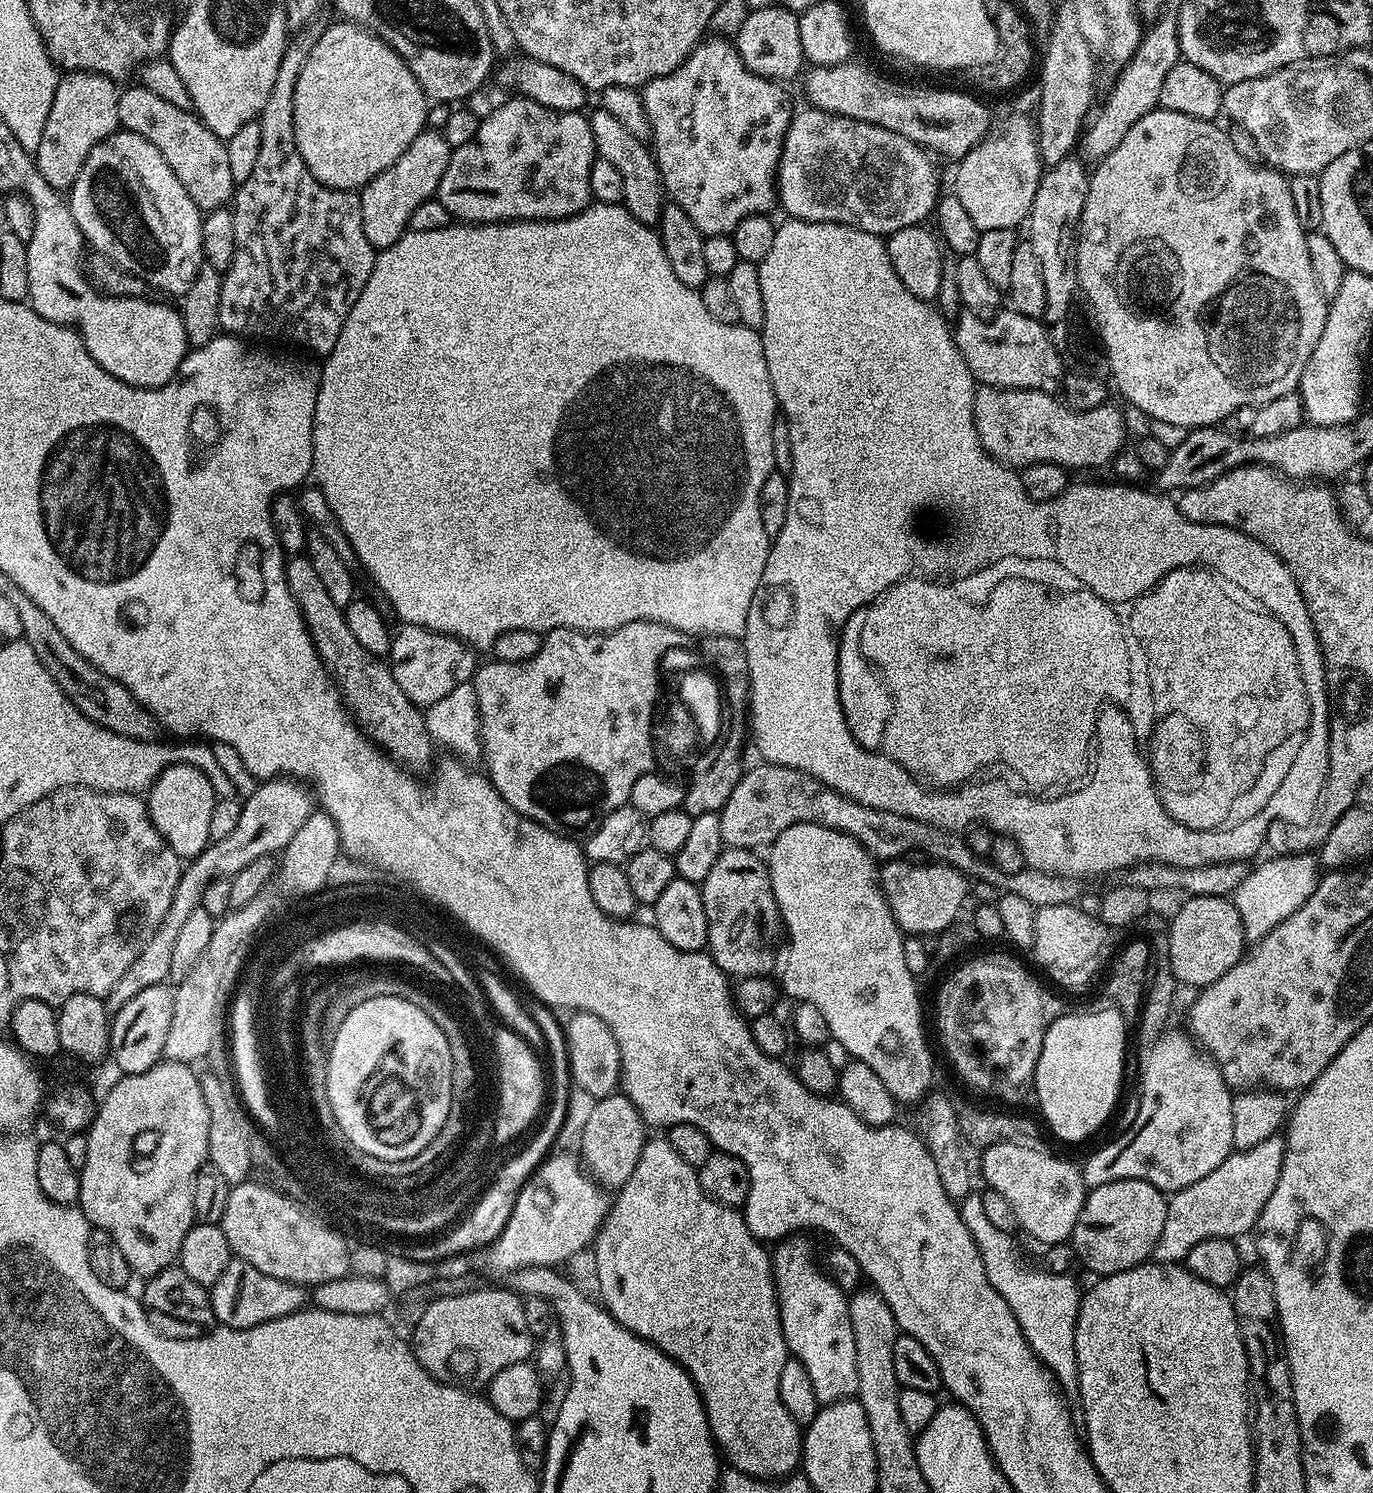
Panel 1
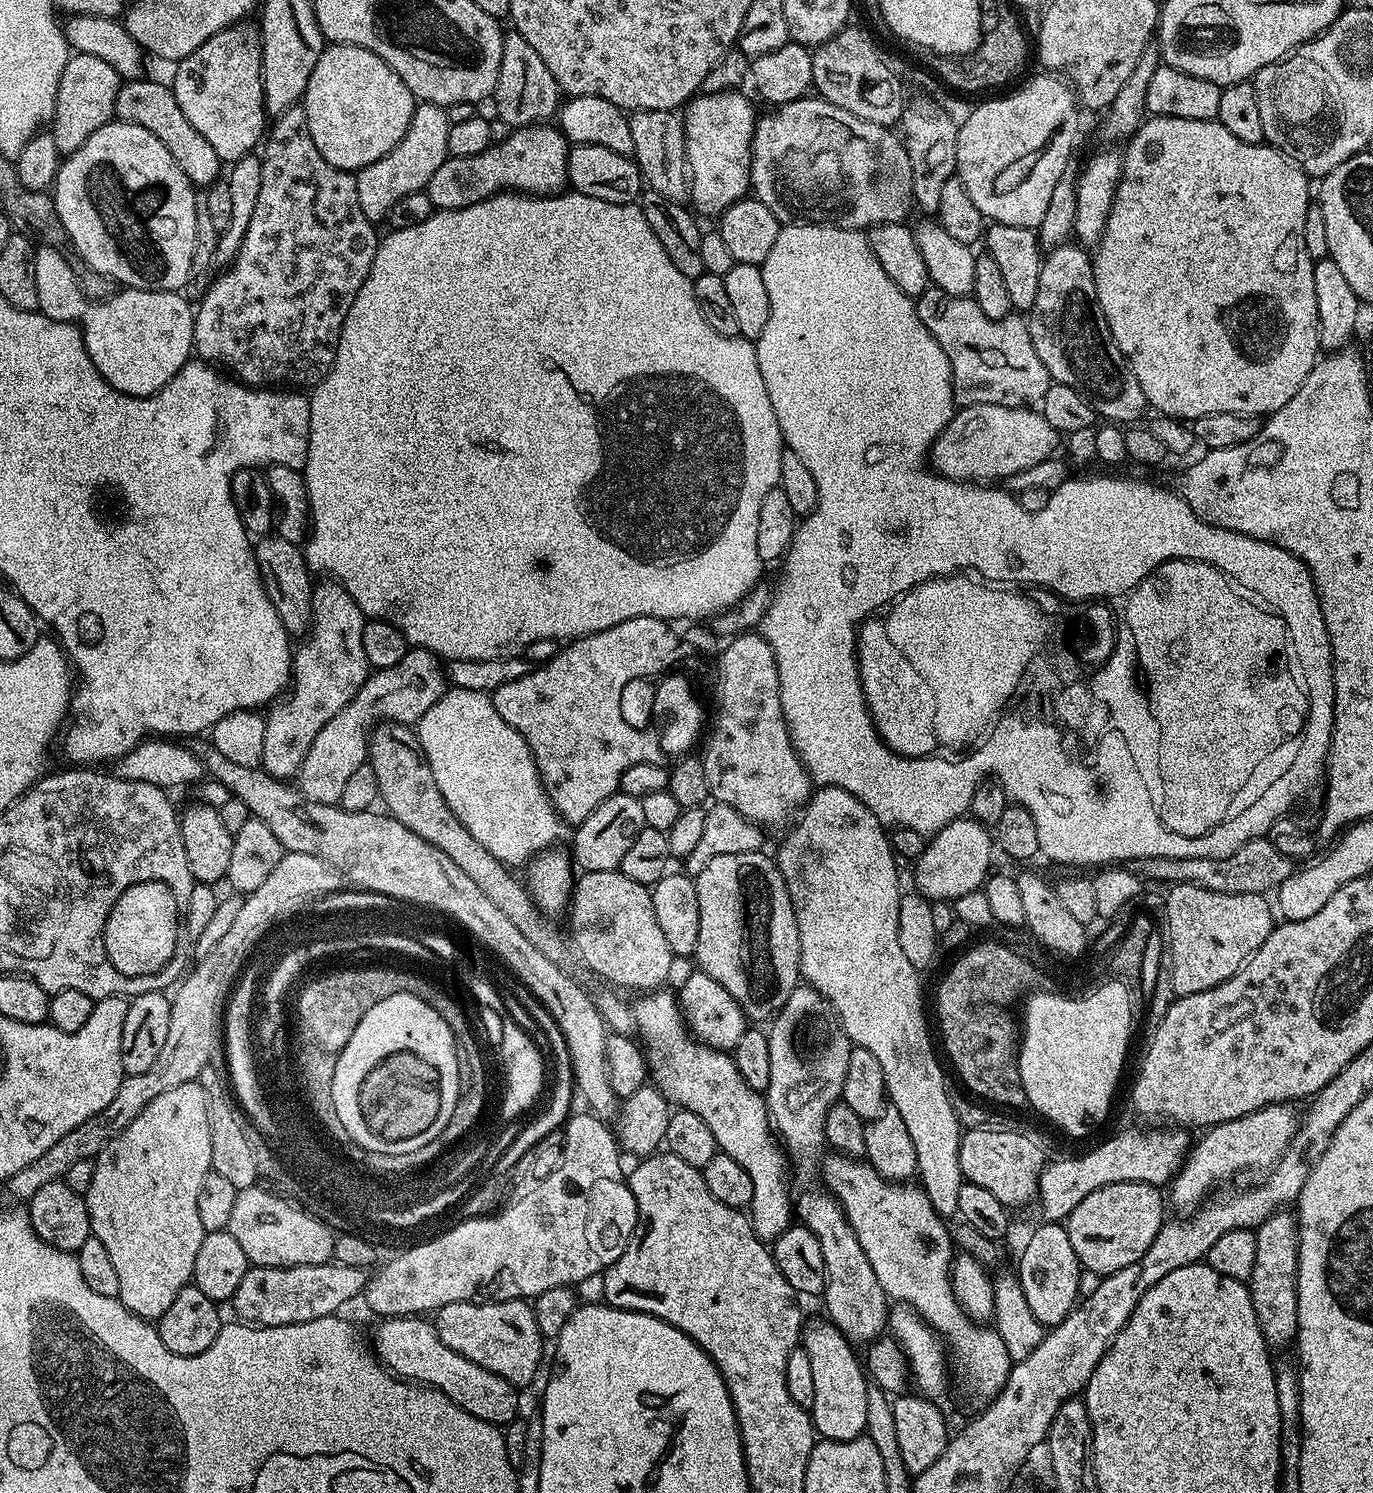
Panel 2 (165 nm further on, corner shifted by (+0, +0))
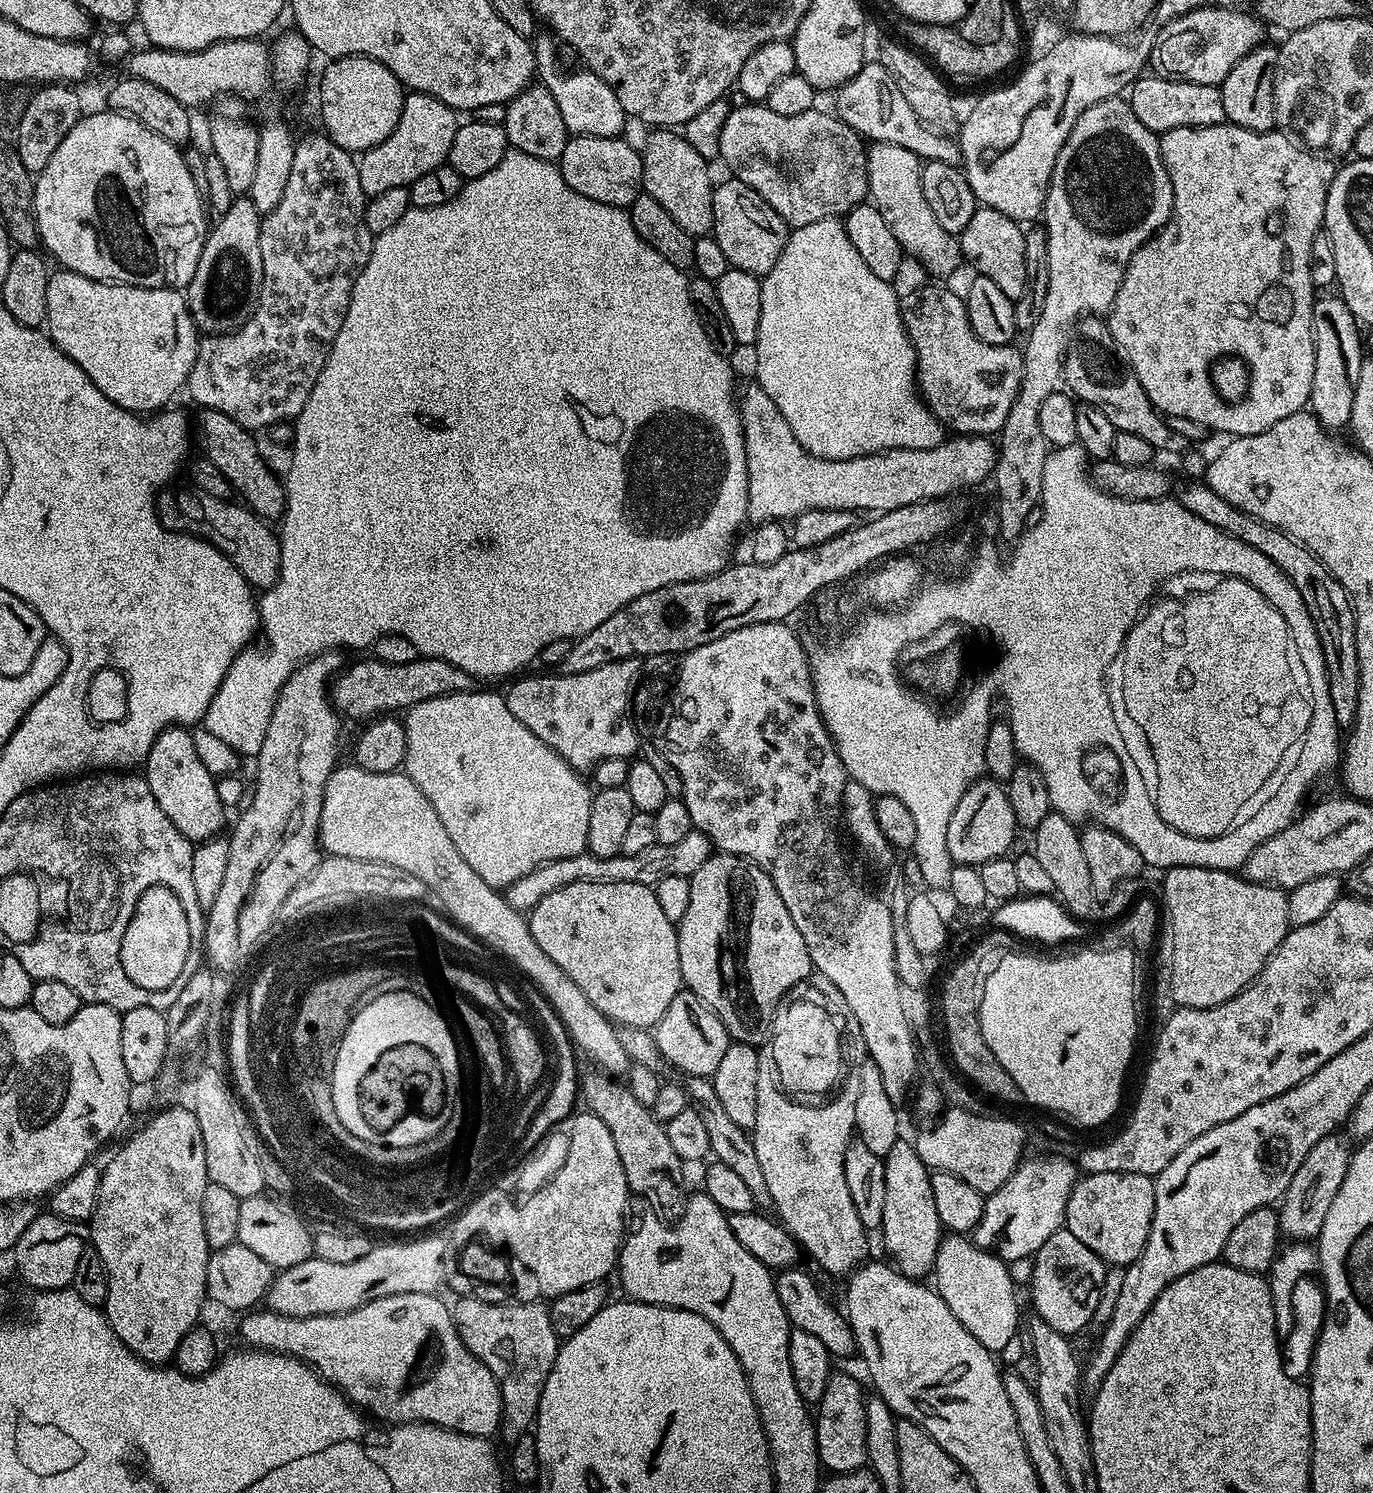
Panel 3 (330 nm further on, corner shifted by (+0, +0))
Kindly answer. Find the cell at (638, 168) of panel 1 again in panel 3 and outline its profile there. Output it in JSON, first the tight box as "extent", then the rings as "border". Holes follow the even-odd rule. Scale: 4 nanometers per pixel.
{"extent":[534,35,626,138],"border":[[[537,35],[534,40],[536,71],[544,87],[550,90],[554,102],[558,102],[562,122],[566,122],[569,133],[572,136],[597,136],[598,138],[620,136],[623,133],[626,117],[622,110],[622,102],[618,102],[618,94],[614,94],[614,90],[610,90],[610,86],[606,86],[606,82],[602,82],[602,78],[598,78],[598,74],[593,72],[587,70],[555,72],[557,41],[551,35],[539,36]]]}

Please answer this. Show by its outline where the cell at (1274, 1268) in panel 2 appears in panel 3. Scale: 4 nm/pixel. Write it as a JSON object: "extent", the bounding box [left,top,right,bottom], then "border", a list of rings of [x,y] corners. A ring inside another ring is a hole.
{"extent":[1278,1134,1353,1242],"border":[[[1333,1134],[1314,1142],[1310,1154],[1302,1158],[1302,1166],[1294,1170],[1290,1186],[1286,1186],[1278,1201],[1281,1237],[1292,1242],[1312,1242],[1319,1237],[1322,1222],[1326,1222],[1326,1214],[1330,1211],[1339,1187],[1342,1186],[1342,1178],[1346,1178],[1348,1163],[1352,1160],[1353,1149],[1348,1148],[1349,1141],[1341,1136]]]}

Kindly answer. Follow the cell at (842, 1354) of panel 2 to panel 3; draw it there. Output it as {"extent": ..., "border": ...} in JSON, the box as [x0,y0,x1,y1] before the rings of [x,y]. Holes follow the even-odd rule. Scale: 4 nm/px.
{"extent":[815,1370,867,1473],"border":[[[840,1370],[833,1371],[826,1382],[826,1394],[822,1394],[815,1413],[816,1445],[821,1465],[829,1473],[858,1472],[867,1465],[866,1454],[866,1392],[852,1376]]]}

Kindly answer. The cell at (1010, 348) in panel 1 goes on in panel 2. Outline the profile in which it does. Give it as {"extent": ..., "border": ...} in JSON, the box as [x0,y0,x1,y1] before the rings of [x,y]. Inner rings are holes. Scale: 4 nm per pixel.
{"extent":[915,287,1050,406],"border":[[[929,287],[927,292],[915,301],[916,313],[930,330],[930,334],[946,350],[946,358],[950,358],[952,371],[952,398],[957,405],[997,404],[998,406],[1032,406],[1043,400],[1050,377],[1046,366],[1042,366],[1042,358],[1038,358],[1038,350],[1034,350],[1034,342],[1028,333],[1028,325],[1019,315],[1007,316],[1005,320],[991,320],[978,310],[975,300],[966,296],[944,296],[939,288]]]}

